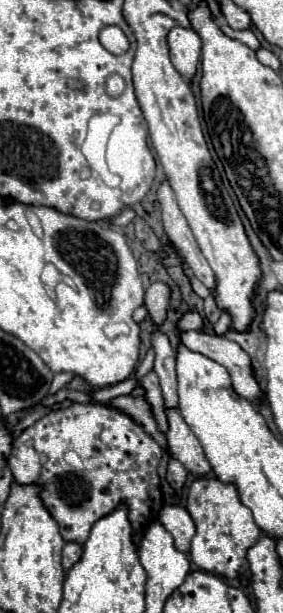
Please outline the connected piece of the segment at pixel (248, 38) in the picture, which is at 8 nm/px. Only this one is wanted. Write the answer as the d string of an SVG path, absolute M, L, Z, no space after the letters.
M221 25L221 31L227 35L227 37L231 37L231 39L237 39L237 41L241 41L241 43L245 43L247 47L251 47L253 51L257 51L261 45L259 45L259 39L255 37L255 33L251 31L251 29L241 29L241 31L235 31L235 29L231 29L229 25Z

